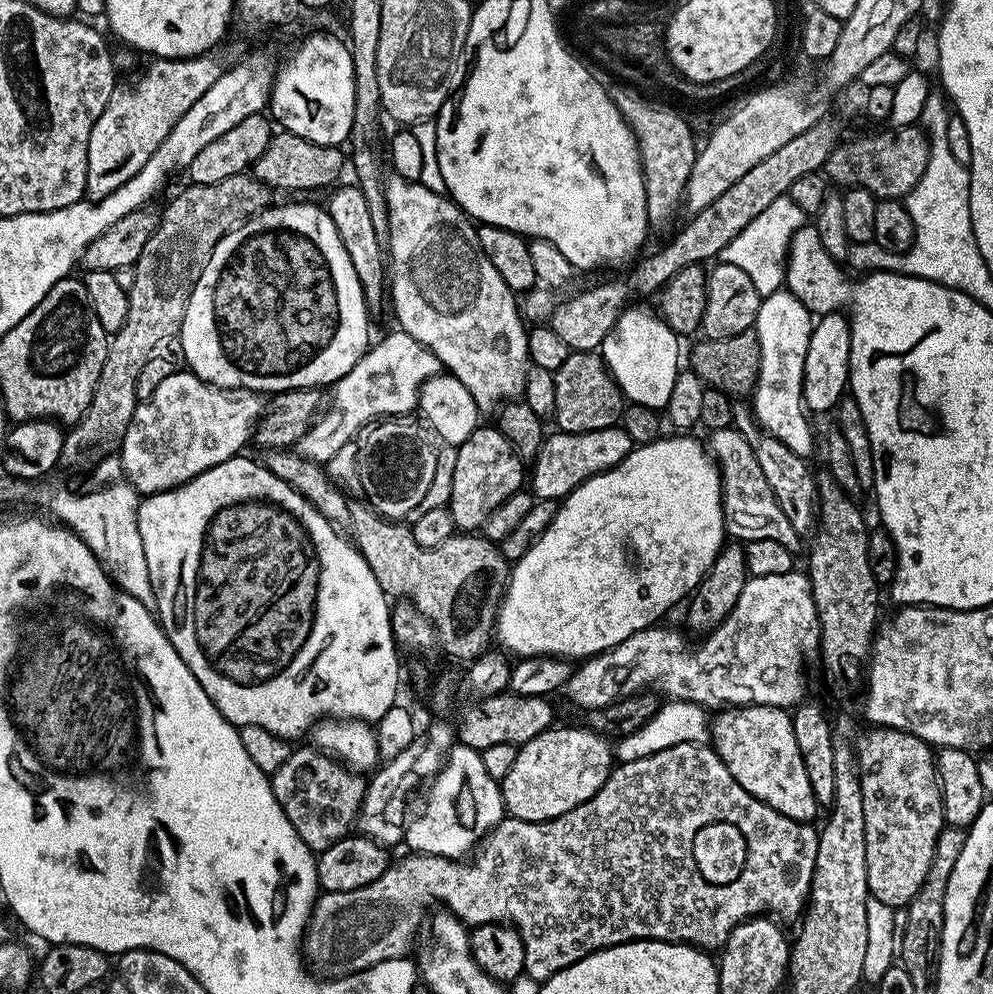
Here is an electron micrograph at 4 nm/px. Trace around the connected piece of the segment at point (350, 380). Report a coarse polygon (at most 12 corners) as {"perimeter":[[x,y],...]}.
{"perimeter":[[393,330],[331,385],[295,451],[327,465],[417,407],[440,360]]}

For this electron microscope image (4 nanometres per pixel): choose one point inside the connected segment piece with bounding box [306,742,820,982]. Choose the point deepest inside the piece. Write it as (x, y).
(672, 848)

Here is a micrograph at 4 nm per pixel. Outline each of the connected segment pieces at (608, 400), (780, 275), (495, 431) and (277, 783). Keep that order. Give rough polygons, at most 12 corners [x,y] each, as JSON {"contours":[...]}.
{"contours":[[[599,351],[553,372],[555,427],[617,427],[626,401]],[[780,196],[722,253],[761,298],[785,287],[806,214]],[[499,427],[456,448],[446,507],[460,530],[526,484],[526,464]],[[297,747],[270,779],[319,854],[353,831],[366,780]]]}

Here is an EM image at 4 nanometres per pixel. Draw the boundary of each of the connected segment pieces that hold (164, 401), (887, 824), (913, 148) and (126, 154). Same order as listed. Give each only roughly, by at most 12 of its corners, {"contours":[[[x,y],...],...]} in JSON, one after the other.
{"contours":[[[170,374],[118,445],[137,493],[245,451],[256,394]],[[933,745],[854,747],[868,891],[907,909],[946,826]],[[927,131],[841,139],[822,172],[841,189],[900,200],[929,158]],[[215,51],[153,59],[90,130],[95,202],[150,162],[222,78]]]}

